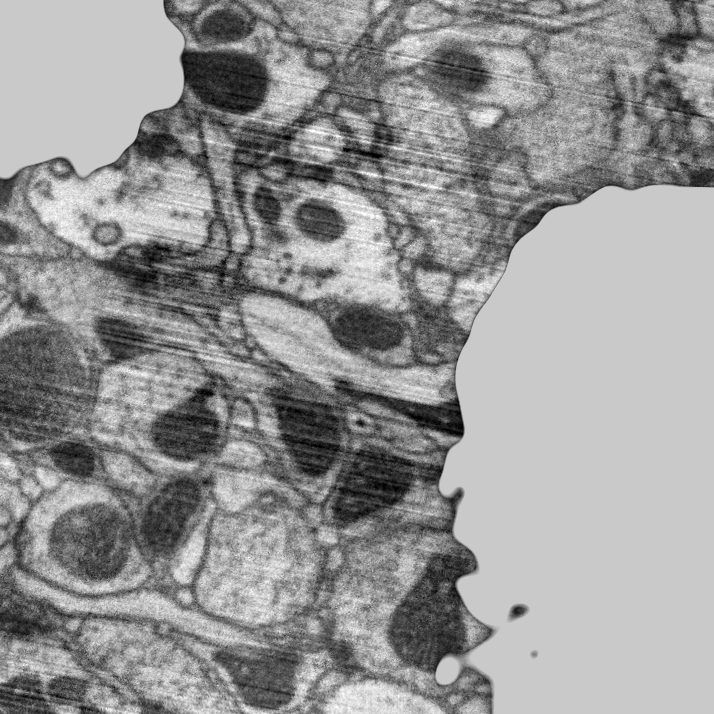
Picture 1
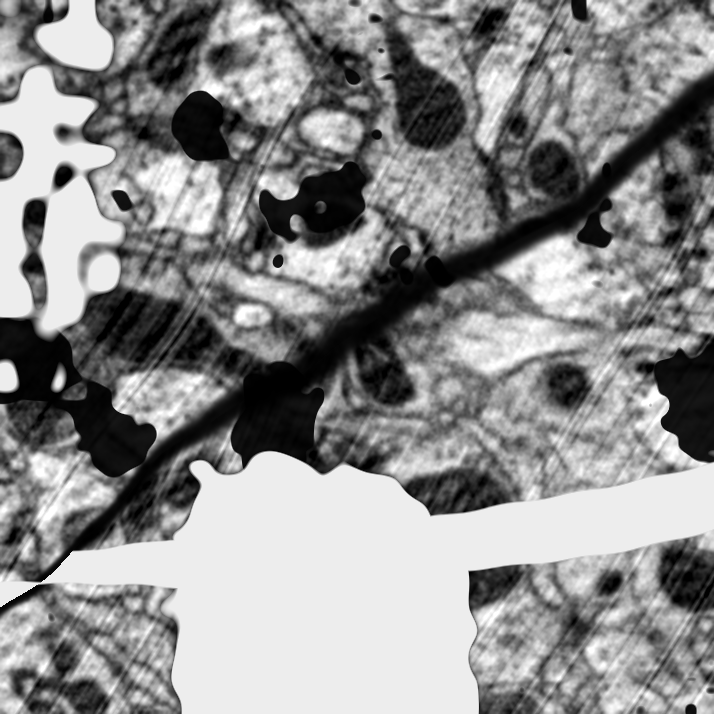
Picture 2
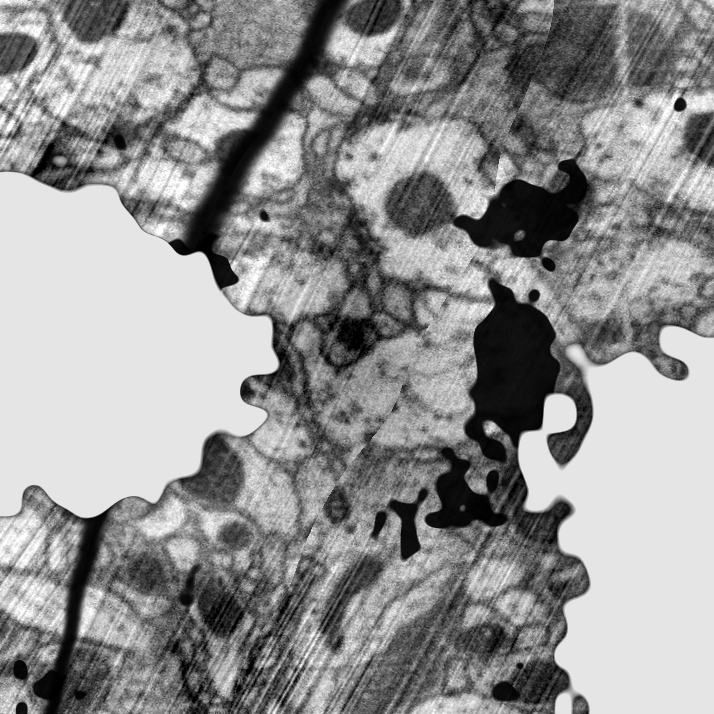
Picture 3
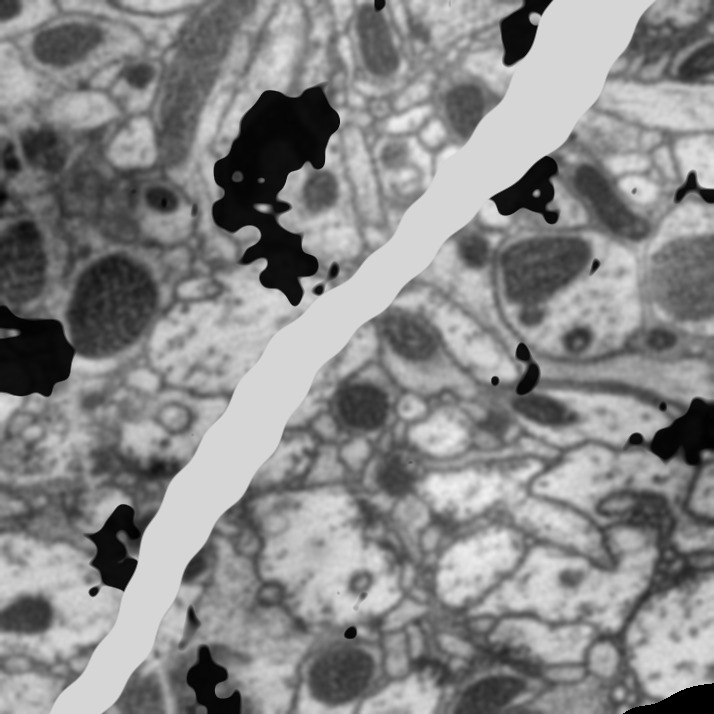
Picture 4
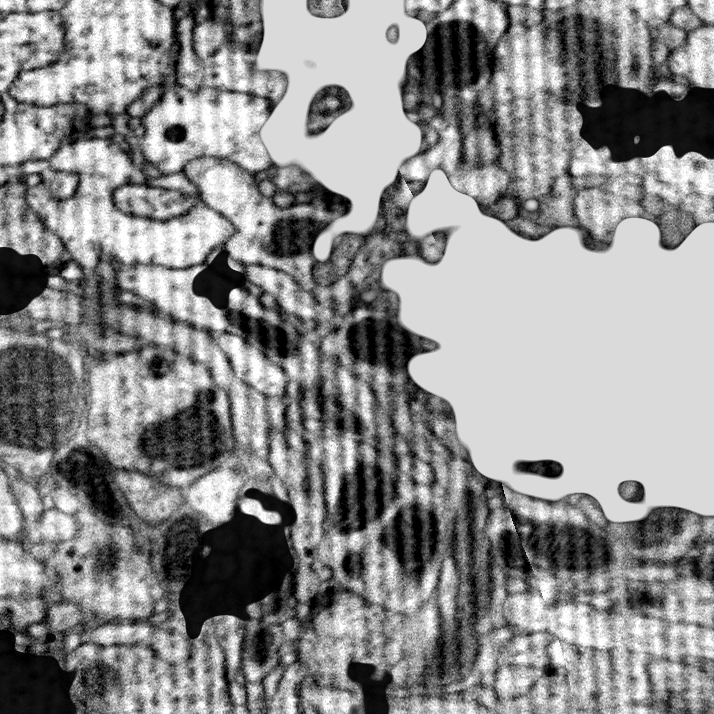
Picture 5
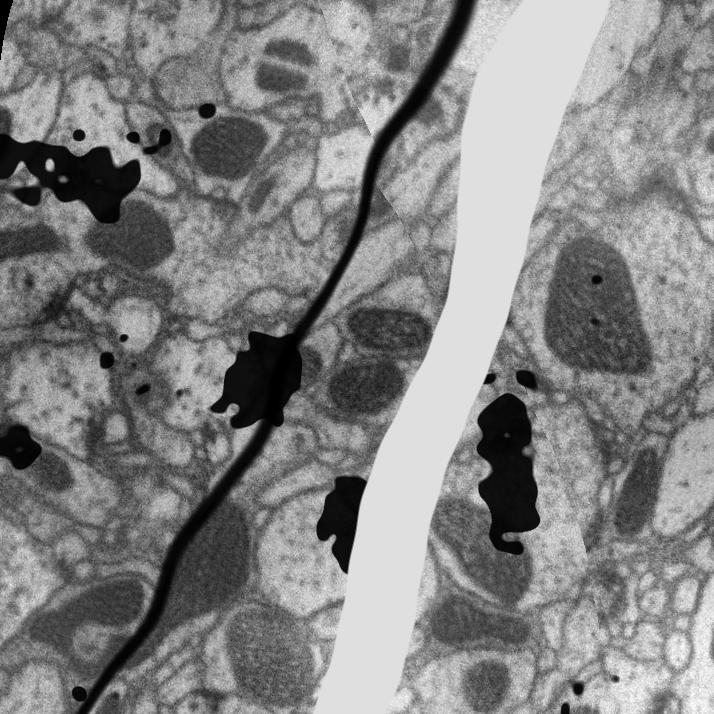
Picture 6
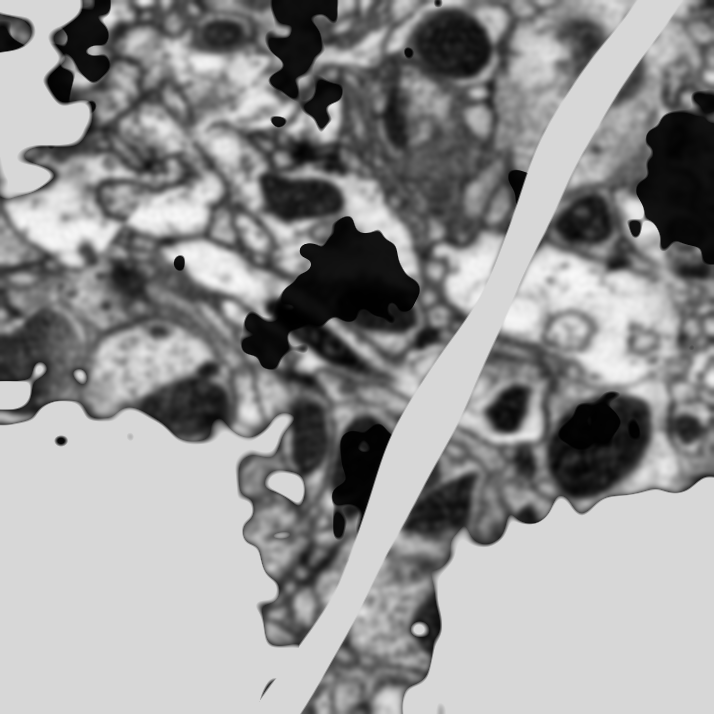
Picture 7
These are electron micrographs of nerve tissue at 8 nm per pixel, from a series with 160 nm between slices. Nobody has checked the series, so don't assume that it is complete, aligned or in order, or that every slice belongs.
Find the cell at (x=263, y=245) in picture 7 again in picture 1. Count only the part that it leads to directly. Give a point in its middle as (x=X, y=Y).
(x=219, y=149)

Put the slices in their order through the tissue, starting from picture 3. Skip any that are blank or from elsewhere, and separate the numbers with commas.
3, 4, 5, 7, 1, 2, 6

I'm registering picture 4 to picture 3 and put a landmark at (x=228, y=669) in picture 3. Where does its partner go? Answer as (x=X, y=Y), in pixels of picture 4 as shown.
(x=371, y=19)

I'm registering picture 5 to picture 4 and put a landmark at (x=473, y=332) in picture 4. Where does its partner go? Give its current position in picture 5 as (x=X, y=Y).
(x=257, y=387)

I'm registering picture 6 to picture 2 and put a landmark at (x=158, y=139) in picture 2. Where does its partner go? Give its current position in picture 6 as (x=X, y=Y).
(x=103, y=505)

